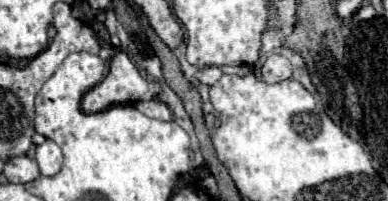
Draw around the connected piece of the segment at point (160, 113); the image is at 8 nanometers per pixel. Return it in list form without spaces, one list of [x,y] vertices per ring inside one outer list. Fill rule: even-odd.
[[[153,99],[153,101],[143,101],[143,103],[137,103],[135,105],[141,113],[145,113],[147,117],[153,117],[153,119],[171,119],[171,113],[167,109],[165,103]]]

